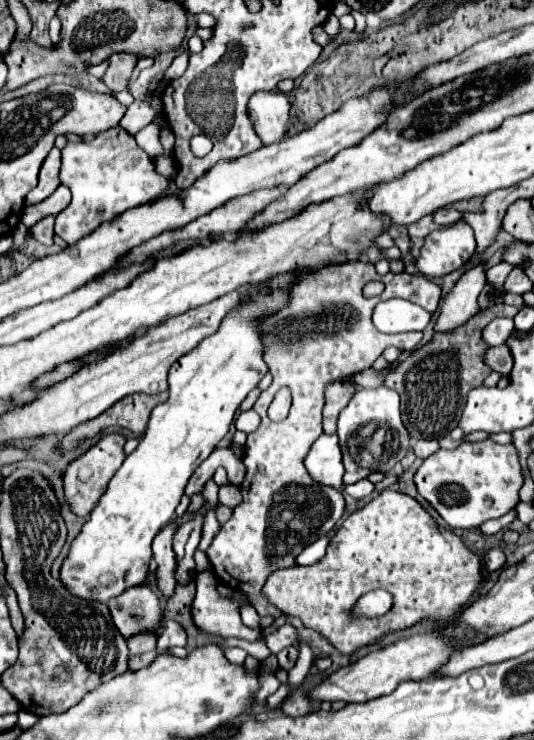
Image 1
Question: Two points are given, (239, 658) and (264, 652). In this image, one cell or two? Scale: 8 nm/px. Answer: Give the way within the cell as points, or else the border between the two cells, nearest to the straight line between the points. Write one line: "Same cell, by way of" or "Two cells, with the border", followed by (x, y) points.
Two cells, with the border (223, 643), (225, 643), (227, 647), (239, 647), (242, 650), (248, 652), (249, 655)

